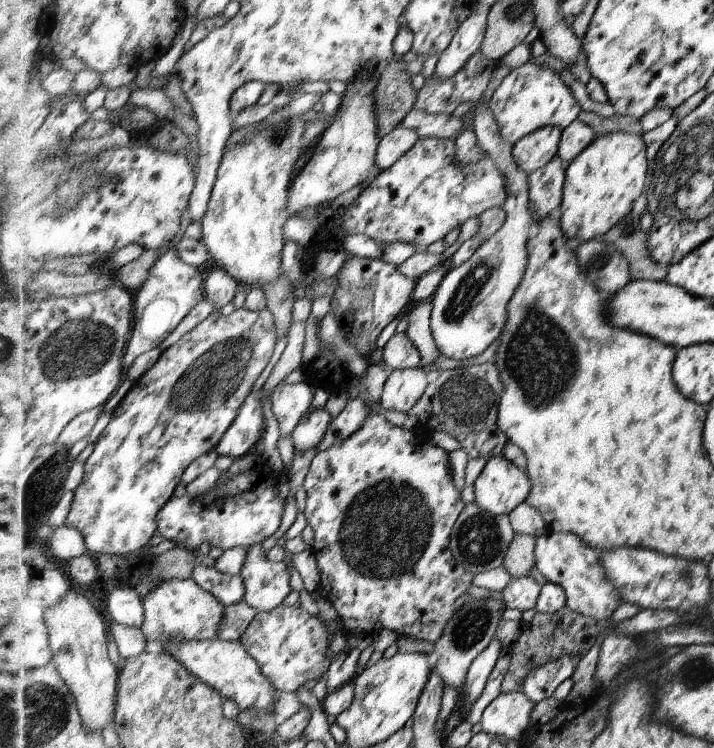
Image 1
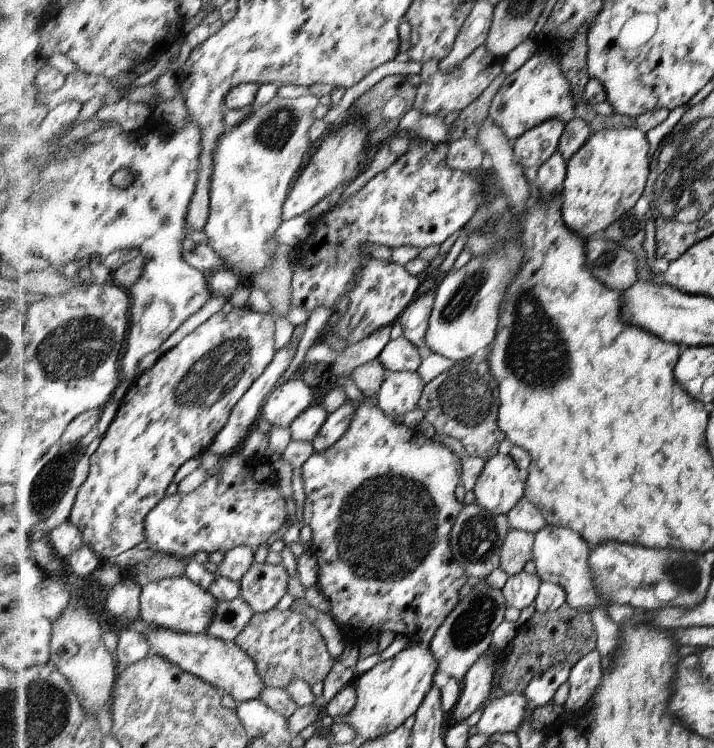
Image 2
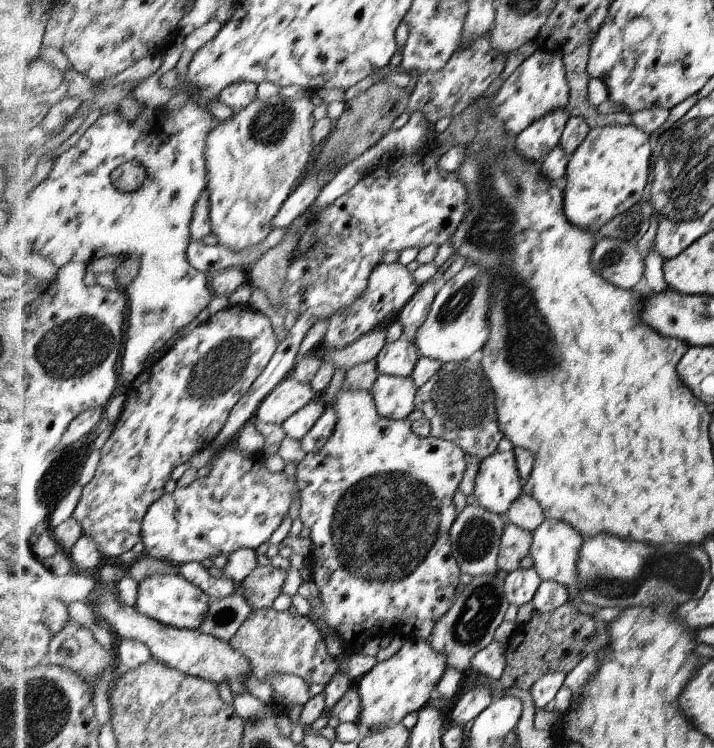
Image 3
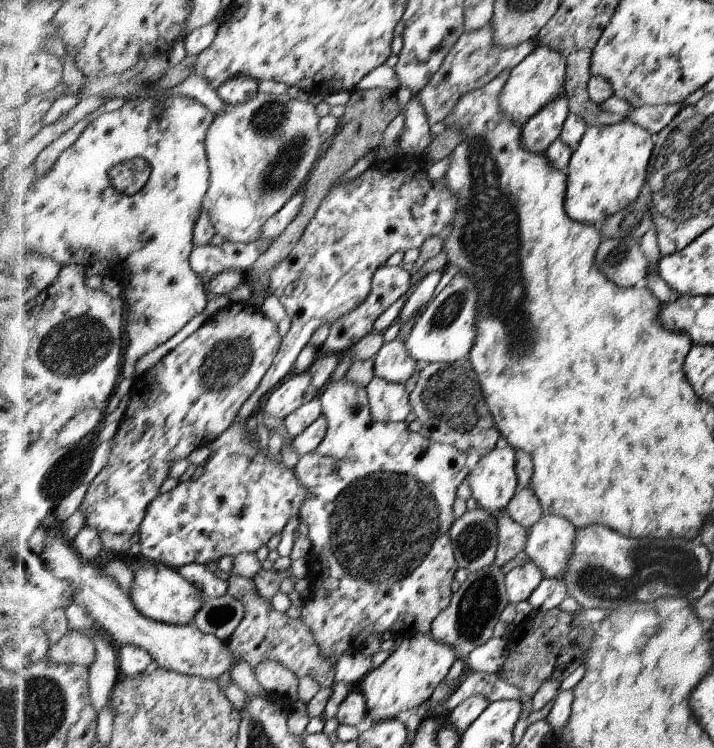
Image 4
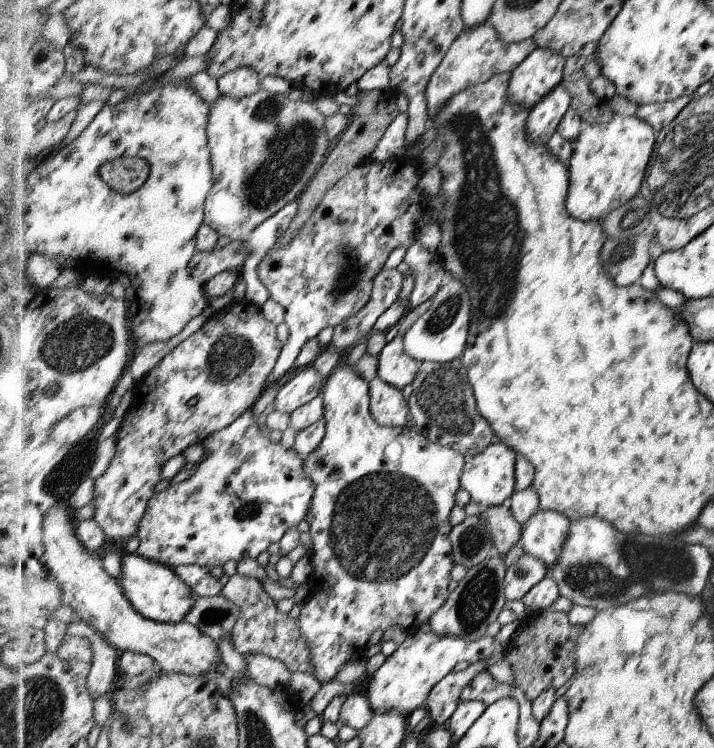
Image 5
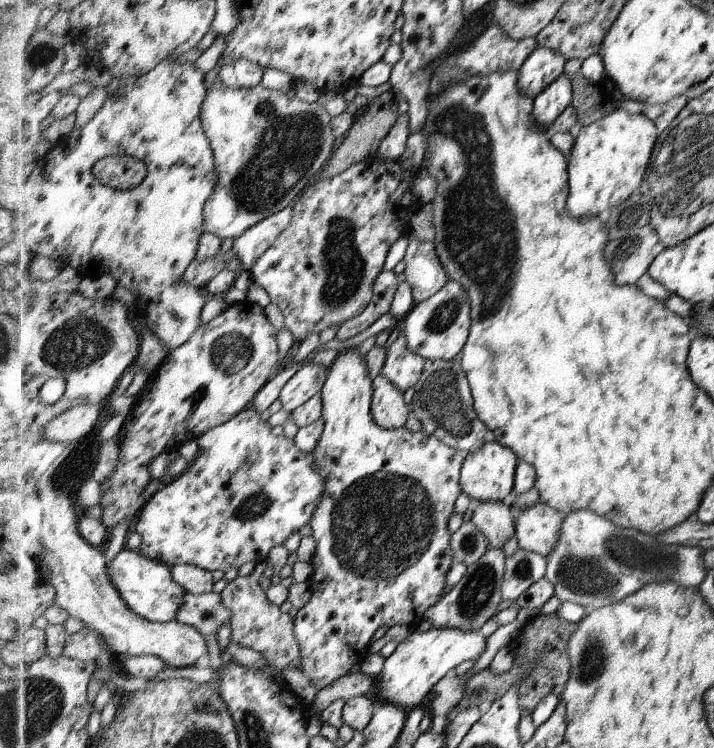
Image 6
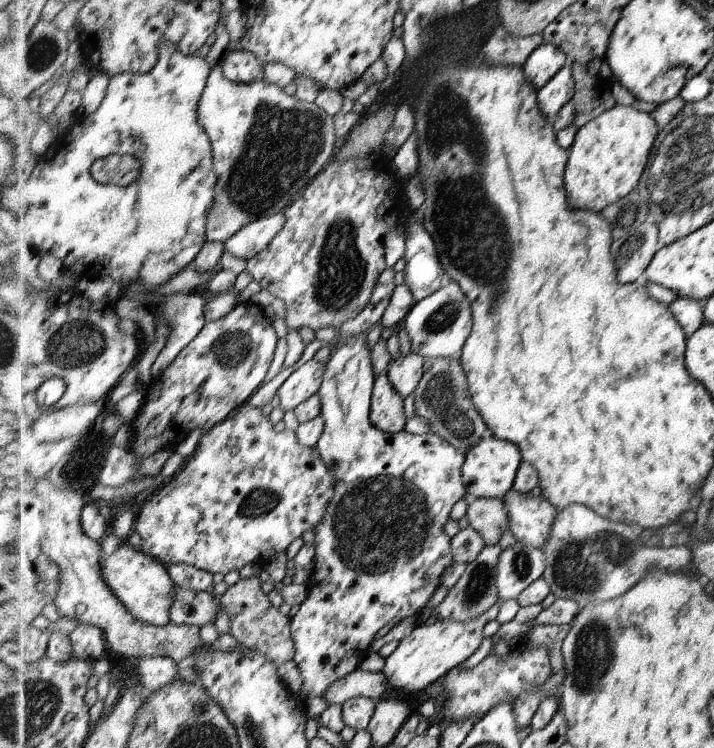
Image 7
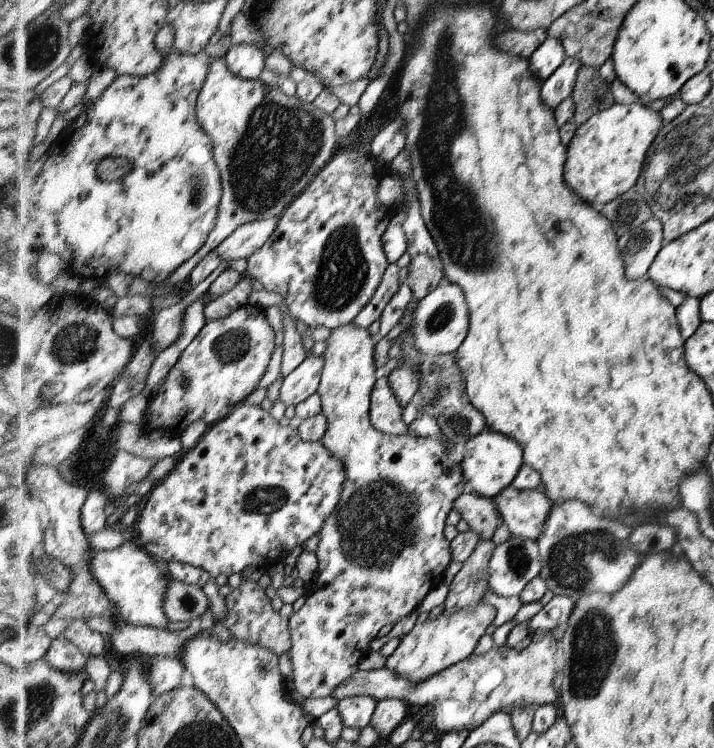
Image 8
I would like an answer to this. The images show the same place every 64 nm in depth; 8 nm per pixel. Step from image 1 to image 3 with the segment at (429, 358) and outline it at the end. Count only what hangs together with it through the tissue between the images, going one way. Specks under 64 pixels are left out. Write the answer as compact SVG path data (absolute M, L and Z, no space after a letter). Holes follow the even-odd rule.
M430 278L417 288L412 298L396 314L395 320L398 320L402 324L404 336L410 341L415 338L418 328L421 327L427 318L437 292L437 285Z

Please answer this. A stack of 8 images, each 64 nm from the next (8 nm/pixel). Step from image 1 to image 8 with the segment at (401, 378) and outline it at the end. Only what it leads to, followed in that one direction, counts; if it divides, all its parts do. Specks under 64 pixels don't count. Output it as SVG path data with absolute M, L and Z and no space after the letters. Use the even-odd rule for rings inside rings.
M387 377L378 378L371 395L371 424L390 435L409 434L408 425L402 421L402 410Z

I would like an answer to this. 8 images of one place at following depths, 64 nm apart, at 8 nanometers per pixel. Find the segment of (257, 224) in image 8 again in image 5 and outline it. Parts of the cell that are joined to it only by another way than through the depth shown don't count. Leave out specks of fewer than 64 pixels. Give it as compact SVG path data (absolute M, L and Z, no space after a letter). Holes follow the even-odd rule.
M292 200L270 219L264 220L264 224L256 228L256 232L252 232L252 236L244 243L248 250L248 260L241 273L247 283L247 299L254 304L264 306L264 302L269 298L268 288L260 280L260 263L267 252L276 245L276 240L279 240L294 222L298 210L299 202Z

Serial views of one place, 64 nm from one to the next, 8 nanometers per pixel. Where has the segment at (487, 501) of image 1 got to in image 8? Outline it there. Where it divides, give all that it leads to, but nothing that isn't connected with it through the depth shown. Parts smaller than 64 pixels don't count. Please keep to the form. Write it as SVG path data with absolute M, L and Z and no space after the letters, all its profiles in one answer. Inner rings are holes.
M486 428L474 440L459 451L462 465L462 480L467 492L494 498L514 482L523 463L523 447L509 436Z

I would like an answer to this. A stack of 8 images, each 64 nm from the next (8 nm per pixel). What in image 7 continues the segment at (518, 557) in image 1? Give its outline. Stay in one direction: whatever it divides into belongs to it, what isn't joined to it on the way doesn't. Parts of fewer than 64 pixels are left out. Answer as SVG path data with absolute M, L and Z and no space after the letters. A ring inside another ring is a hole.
M477 498L470 501L466 516L469 525L482 536L486 545L498 546L510 524L506 504L501 498Z

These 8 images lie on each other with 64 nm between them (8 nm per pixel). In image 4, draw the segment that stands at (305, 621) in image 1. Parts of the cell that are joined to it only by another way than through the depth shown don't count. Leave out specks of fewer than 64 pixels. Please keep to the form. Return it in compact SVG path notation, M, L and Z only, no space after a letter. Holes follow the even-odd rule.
M234 574L228 582L230 584L229 594L241 599L247 609L242 625L228 642L229 648L240 657L230 670L231 680L235 684L244 688L248 692L248 696L267 694L258 682L254 671L254 668L267 659L282 664L295 673L298 678L312 677L320 684L320 687L329 688L334 684L335 666L323 656L323 653L319 652L319 645L315 644L315 637L301 618L294 620L285 613L274 610L271 602L260 595L255 579L242 578L241 575Z

